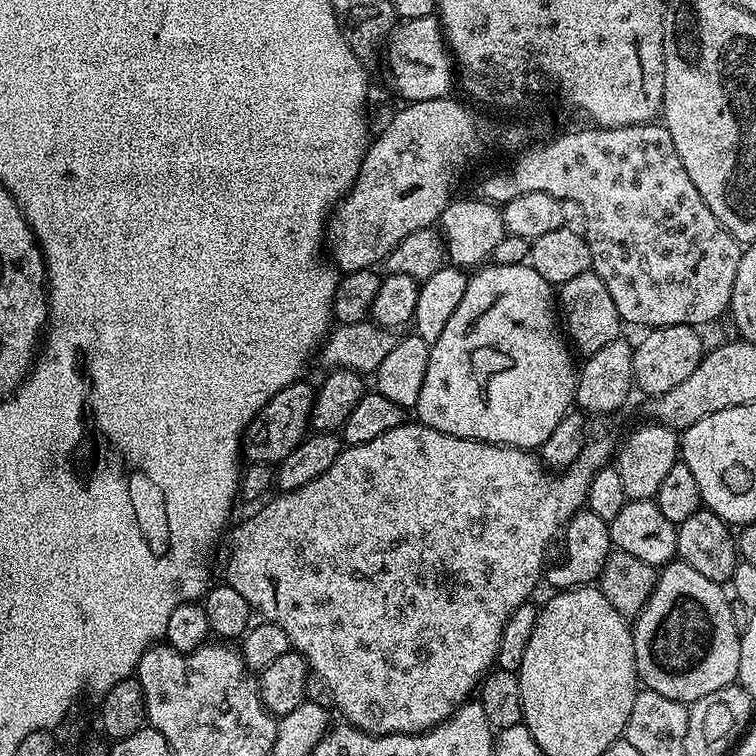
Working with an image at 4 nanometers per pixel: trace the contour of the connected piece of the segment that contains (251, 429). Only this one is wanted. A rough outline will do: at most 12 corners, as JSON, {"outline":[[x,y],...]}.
{"outline":[[313,385],[278,390],[249,422],[242,456],[275,466],[309,435]]}

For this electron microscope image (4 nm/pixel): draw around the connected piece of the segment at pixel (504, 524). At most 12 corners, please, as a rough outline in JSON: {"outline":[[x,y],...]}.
{"outline":[[419,422],[232,532],[223,579],[372,736],[493,671],[614,444]]}

